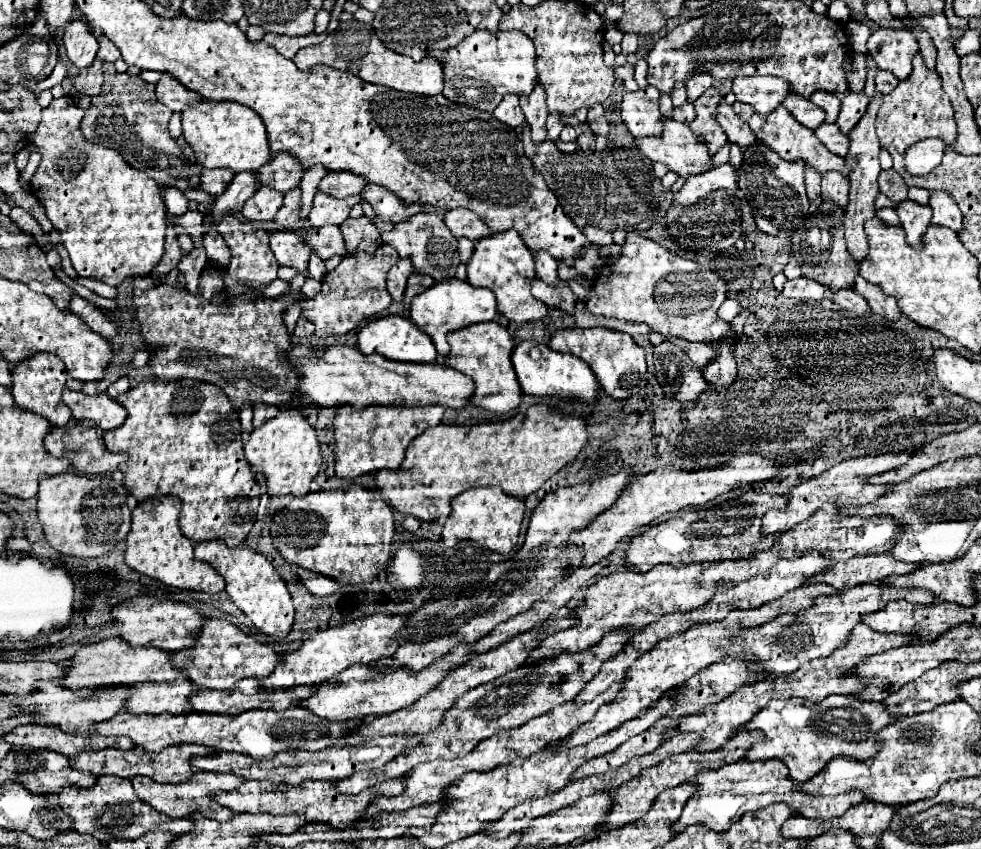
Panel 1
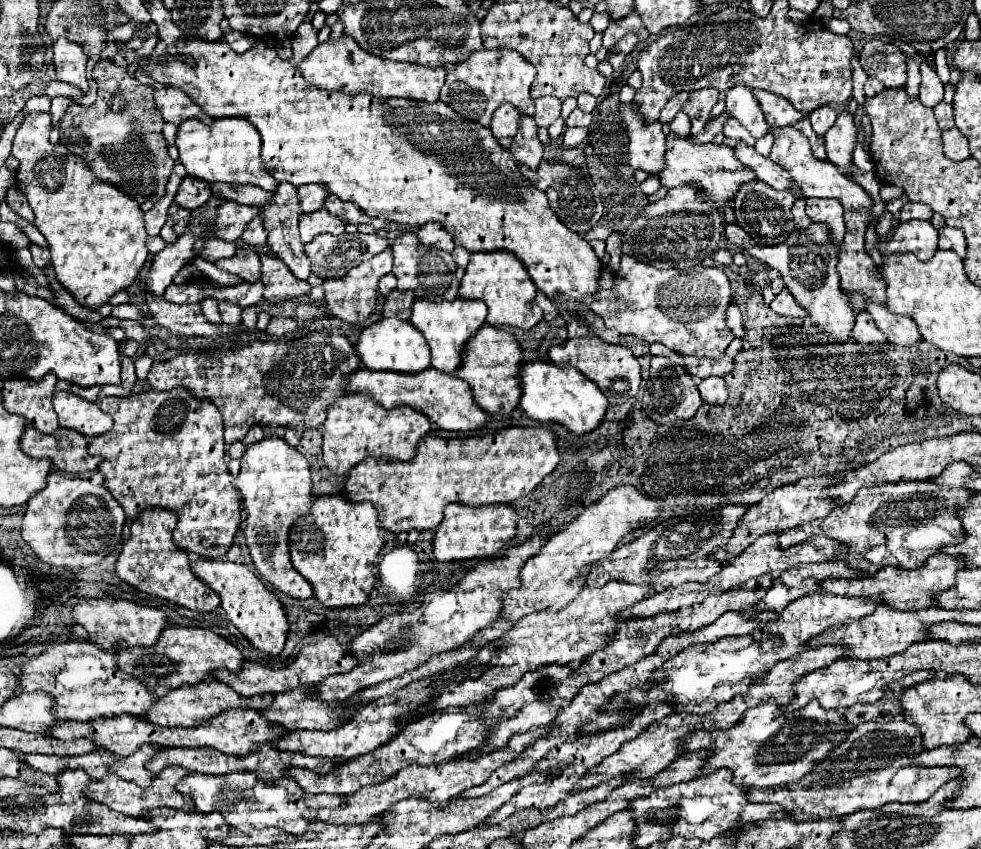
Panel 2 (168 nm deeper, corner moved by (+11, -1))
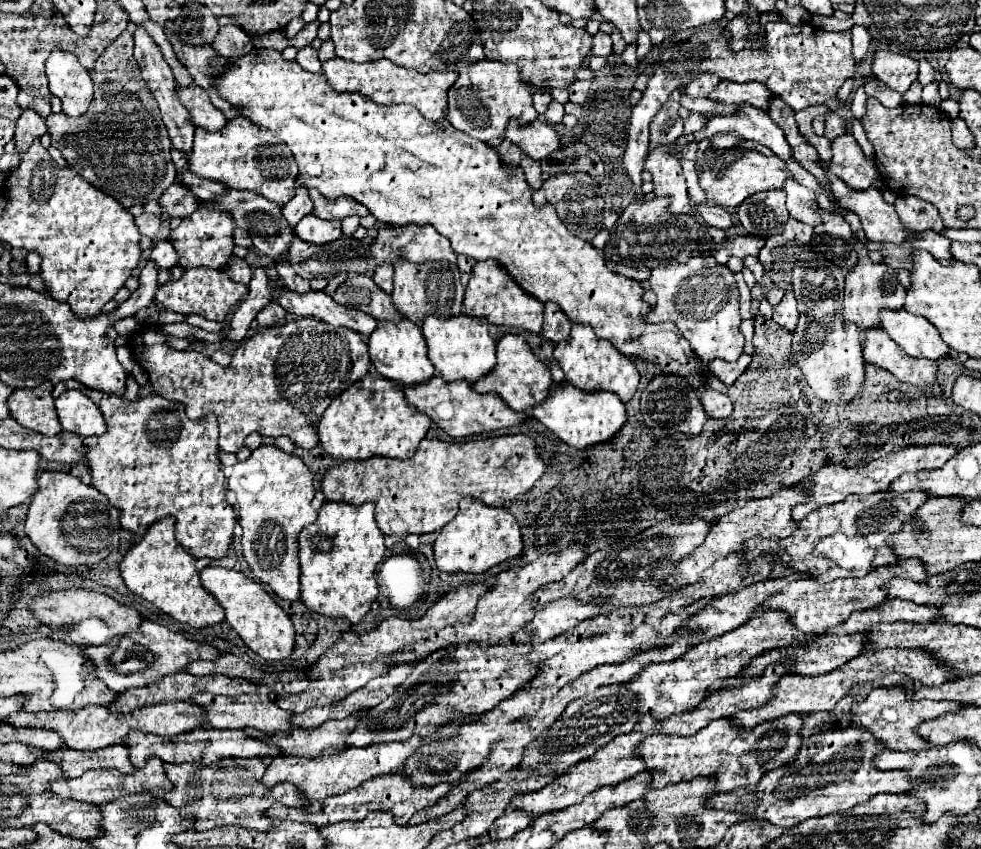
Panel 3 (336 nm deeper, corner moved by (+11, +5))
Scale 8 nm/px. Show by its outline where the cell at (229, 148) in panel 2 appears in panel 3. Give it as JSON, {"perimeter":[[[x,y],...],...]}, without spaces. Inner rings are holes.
{"perimeter":[[[237,117],[215,133],[195,129],[189,171],[203,179],[223,183],[227,189],[253,191],[265,199],[285,205],[295,195],[299,169],[291,151],[277,137],[259,129],[251,119]]]}

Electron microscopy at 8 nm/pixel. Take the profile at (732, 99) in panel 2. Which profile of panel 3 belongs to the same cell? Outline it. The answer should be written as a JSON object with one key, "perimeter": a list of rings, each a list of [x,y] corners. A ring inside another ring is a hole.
{"perimeter":[[[743,105],[739,115],[731,115],[727,121],[711,121],[707,123],[711,137],[719,131],[737,131],[743,139],[753,139],[769,147],[779,159],[793,159],[793,151],[789,151],[789,143],[785,143],[783,131],[769,119],[769,115],[757,107]]]}

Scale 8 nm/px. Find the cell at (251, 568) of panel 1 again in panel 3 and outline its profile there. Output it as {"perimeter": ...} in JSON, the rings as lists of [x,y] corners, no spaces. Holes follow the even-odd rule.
{"perimeter":[[[205,567],[201,571],[201,585],[225,609],[225,621],[237,631],[245,645],[267,661],[283,661],[293,653],[295,629],[289,615],[273,601],[273,597],[253,579],[239,571],[223,567]]]}

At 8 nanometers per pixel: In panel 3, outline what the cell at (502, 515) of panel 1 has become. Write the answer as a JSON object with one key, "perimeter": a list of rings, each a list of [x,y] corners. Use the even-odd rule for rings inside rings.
{"perimeter":[[[465,497],[457,517],[437,535],[433,551],[437,567],[445,573],[485,573],[487,569],[521,555],[521,527],[503,507],[483,507],[483,503]]]}

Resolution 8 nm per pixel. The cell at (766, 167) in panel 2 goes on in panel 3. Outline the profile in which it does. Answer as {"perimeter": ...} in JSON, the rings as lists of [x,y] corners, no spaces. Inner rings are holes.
{"perimeter":[[[789,179],[783,187],[783,191],[787,193],[787,211],[793,219],[815,227],[817,223],[821,223],[821,215],[819,215],[819,203],[817,197],[811,189],[799,185],[797,181]]]}

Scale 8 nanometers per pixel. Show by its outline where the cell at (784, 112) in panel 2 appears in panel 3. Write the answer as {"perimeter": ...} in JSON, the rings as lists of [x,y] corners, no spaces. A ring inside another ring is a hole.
{"perimeter":[[[721,81],[717,91],[713,91],[713,97],[709,95],[707,99],[719,101],[719,103],[735,103],[735,105],[753,105],[759,109],[765,109],[769,105],[769,89],[765,89],[761,83],[751,81],[751,83],[733,83],[733,81]]]}

